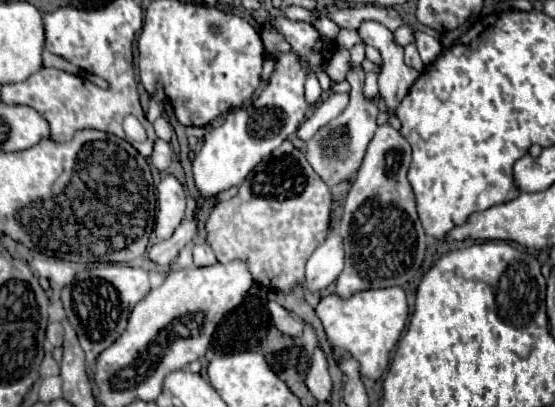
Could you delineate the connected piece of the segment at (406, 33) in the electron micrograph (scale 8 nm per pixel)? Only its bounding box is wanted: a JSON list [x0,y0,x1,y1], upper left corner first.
[394,26,414,46]

